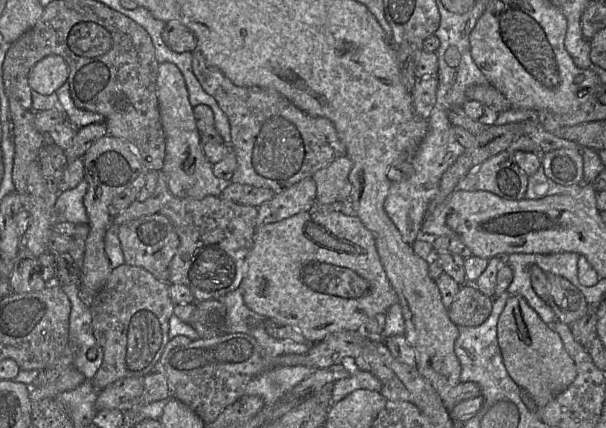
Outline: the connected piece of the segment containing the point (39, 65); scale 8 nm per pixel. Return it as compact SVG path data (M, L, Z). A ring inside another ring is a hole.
M48 55L38 61L28 72L31 90L41 95L51 95L68 79L68 66L59 55Z

